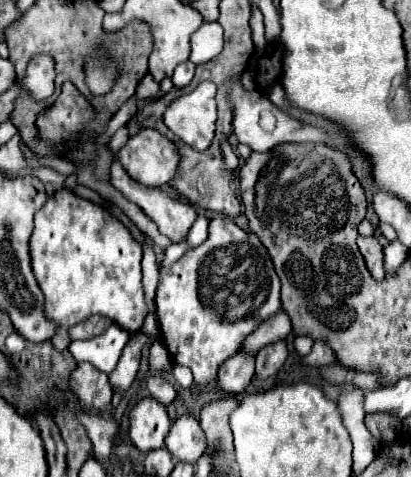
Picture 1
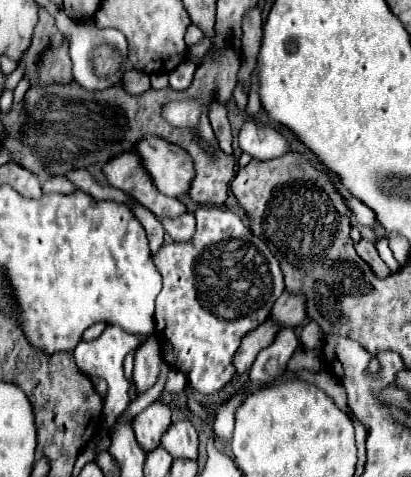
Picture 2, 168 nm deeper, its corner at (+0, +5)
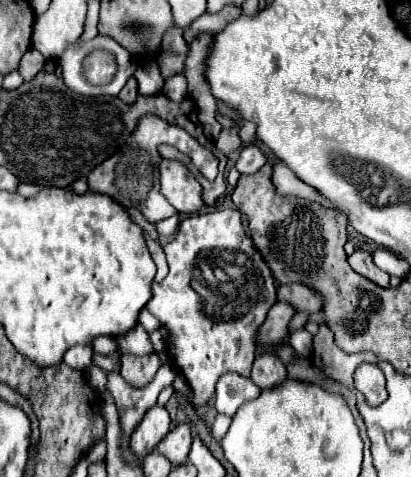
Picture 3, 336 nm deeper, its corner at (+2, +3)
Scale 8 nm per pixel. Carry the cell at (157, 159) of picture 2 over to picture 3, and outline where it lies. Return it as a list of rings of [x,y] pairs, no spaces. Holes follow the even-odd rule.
[[[161,158],[159,174],[161,194],[177,208],[179,214],[191,214],[203,206],[201,184],[179,160]]]

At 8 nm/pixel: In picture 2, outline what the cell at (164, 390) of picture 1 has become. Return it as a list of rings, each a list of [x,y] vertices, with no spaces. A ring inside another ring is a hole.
[[[155,336],[147,338],[145,344],[135,352],[135,370],[133,370],[133,384],[137,392],[149,390],[157,378],[159,378],[159,366],[161,366],[161,348]]]

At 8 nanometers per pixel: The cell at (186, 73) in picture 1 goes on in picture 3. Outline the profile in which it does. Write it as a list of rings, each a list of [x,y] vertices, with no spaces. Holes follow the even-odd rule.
[[[173,74],[165,80],[165,86],[163,86],[163,94],[167,98],[171,98],[173,102],[181,102],[185,96],[187,96],[187,80],[183,74]]]

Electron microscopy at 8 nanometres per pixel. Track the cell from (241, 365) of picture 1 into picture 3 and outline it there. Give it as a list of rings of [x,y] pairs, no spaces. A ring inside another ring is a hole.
[[[277,302],[269,310],[267,320],[261,324],[255,344],[257,346],[273,346],[277,342],[277,346],[279,346],[281,340],[287,336],[287,324],[289,324],[293,314],[295,314],[295,310],[289,304]]]

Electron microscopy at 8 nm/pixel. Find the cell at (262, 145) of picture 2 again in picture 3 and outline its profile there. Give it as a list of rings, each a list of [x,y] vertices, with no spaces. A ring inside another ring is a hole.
[[[247,144],[247,146],[241,146],[241,156],[239,156],[235,168],[241,174],[253,174],[265,164],[267,164],[267,154],[257,144]]]

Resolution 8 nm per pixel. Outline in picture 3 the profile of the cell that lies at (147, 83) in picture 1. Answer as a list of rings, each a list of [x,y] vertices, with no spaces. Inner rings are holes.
[[[131,76],[131,78],[127,80],[127,84],[123,86],[123,90],[119,92],[119,98],[121,98],[123,102],[127,102],[127,104],[133,104],[133,102],[137,100],[137,96],[139,96],[139,92],[137,92],[137,80]]]

